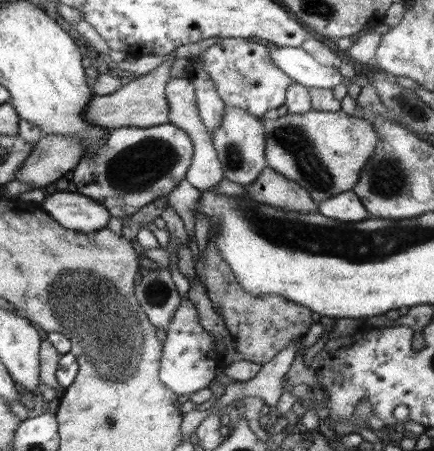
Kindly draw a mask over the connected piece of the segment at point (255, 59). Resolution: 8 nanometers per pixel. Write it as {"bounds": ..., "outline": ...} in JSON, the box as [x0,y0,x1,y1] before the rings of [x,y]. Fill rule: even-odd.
{"bounds":[191,38,293,117],"outline":[[[218,38],[217,43],[206,47],[197,57],[194,56],[191,63],[192,69],[193,65],[200,65],[202,71],[212,79],[212,85],[225,107],[240,107],[242,111],[246,111],[248,115],[254,115],[254,117],[261,117],[268,109],[277,109],[282,106],[285,103],[286,87],[293,83],[284,72],[274,65],[265,45],[248,39]]]}

